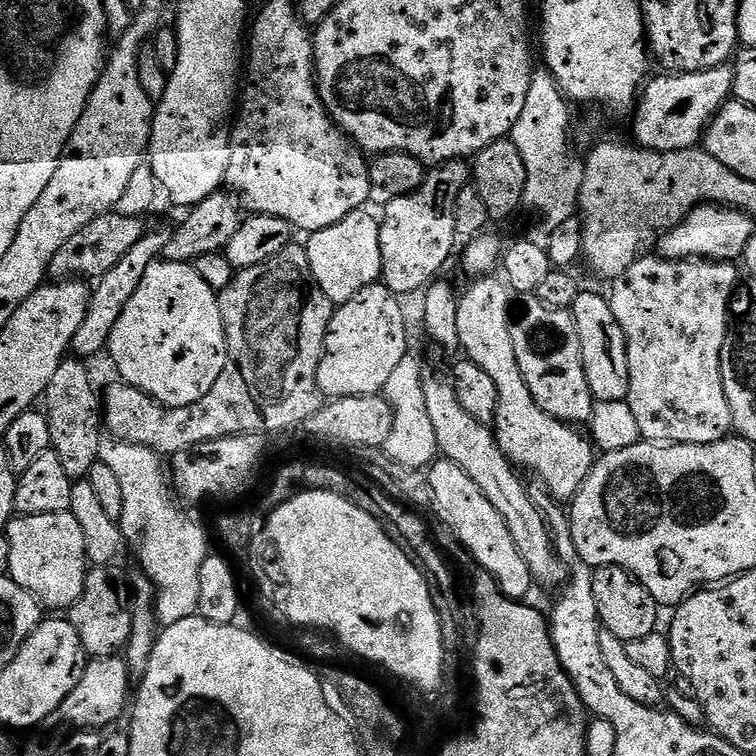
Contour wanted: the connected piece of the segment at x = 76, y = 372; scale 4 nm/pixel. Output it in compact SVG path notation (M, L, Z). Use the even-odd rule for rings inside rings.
M80 358L62 361L42 397L43 403L48 403L46 415L50 422L51 451L58 454L66 474L70 474L73 482L85 479L89 470L97 464L102 439L102 400L84 364L87 363Z

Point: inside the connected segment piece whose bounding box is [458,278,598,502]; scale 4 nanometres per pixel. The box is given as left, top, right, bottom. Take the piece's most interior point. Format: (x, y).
(559, 455)

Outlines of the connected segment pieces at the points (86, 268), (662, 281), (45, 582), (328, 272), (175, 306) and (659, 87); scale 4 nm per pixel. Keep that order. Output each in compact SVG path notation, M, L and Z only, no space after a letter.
M114 210L94 218L94 222L82 226L82 230L78 230L78 234L74 234L74 238L66 241L62 250L58 250L58 254L54 254L48 267L48 276L53 281L73 278L95 281L104 276L106 270L115 266L122 258L122 254L126 254L126 250L130 250L130 246L134 246L144 236L146 231L144 223L145 221L139 216L118 214Z
M659 254L641 255L640 259L626 270L618 279L611 281L612 292L607 293L610 310L614 310L614 318L618 318L618 326L622 326L622 334L626 338L628 347L628 361L630 362L630 390L628 391L628 405L634 410L634 419L638 421L638 430L645 441L653 444L709 444L724 439L733 431L730 402L726 402L726 390L722 386L722 346L728 337L728 318L732 294L738 287L736 280L737 265L722 260L665 260Z
M72 511L62 514L17 515L8 523L10 570L8 575L45 609L72 607L84 589L90 571L82 526Z
M368 210L351 212L342 222L334 226L326 226L326 230L318 230L307 237L306 247L308 257L310 258L310 270L322 286L322 294L330 298L333 305L339 306L350 302L354 294L366 290L366 286L377 283L380 280L380 271L382 270L382 242L380 241L380 221L374 215L371 216Z
M163 258L157 260L146 270L134 298L130 298L126 310L122 310L122 318L118 318L110 334L106 352L112 355L112 364L120 375L117 377L123 383L150 394L150 398L165 408L190 406L198 402L198 398L206 398L228 361L219 295L210 286L206 286L206 281L198 275L198 270L191 263L179 264Z
M719 64L716 68L701 72L674 72L660 75L664 76L653 75L647 81L635 105L636 117L632 120L632 132L636 135L635 143L641 148L648 148L651 152L669 152L697 147L704 139L704 131L708 129L708 123L732 96L732 68L728 64Z

